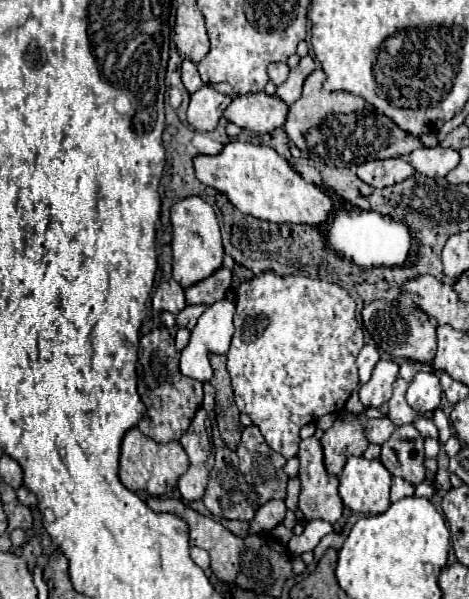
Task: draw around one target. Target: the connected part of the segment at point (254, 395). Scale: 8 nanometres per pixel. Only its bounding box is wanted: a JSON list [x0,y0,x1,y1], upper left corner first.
[227,271,365,459]

